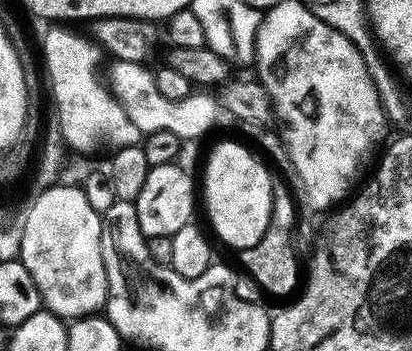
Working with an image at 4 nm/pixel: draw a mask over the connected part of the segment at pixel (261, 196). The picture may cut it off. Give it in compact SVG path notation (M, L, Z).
M217 143L209 151L209 160L205 163L205 211L209 214L209 223L213 231L229 247L234 247L234 252L240 253L263 233L267 233L267 225L271 221L273 208L273 181L274 176L244 147L241 143Z

